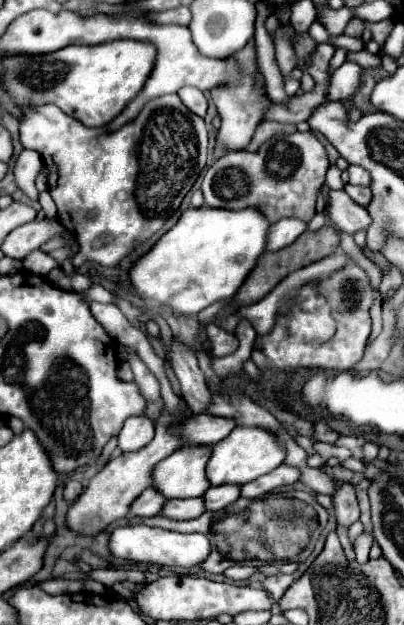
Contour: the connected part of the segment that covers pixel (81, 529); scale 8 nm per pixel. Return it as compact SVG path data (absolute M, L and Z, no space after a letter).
M163 410L161 418L157 422L157 434L155 438L143 446L137 452L125 452L117 458L111 458L103 470L99 470L91 480L89 486L83 490L83 494L69 506L69 512L65 516L65 524L71 532L81 534L81 536L97 536L99 532L103 532L111 522L125 518L129 514L129 506L131 502L147 488L151 486L151 470L153 466L163 460L165 456L169 456L171 452L175 452L175 438L167 436L167 424L171 424L173 416Z

